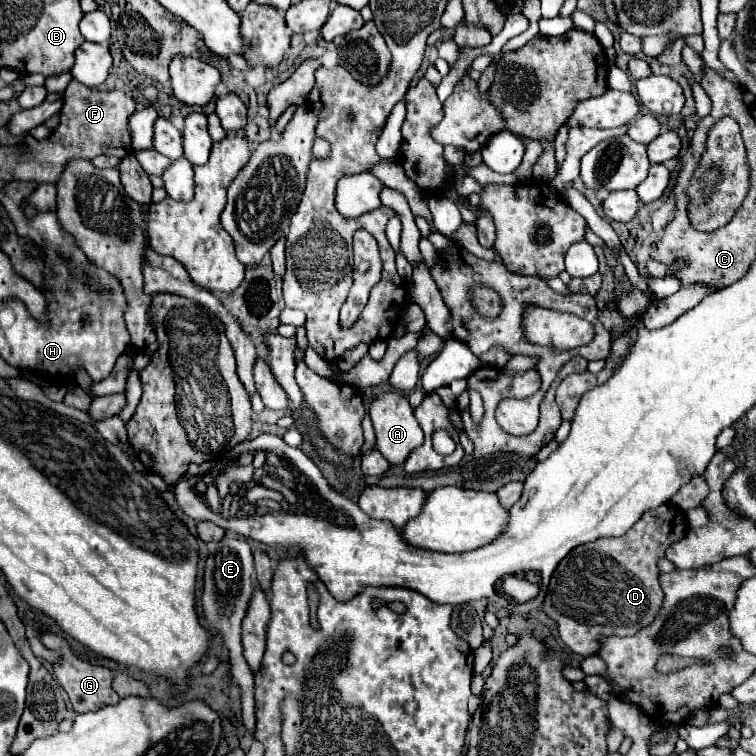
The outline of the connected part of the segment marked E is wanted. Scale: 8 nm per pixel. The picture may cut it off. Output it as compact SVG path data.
M227 535L217 543L217 549L209 551L207 563L205 563L205 575L203 575L203 595L201 595L201 607L203 617L209 623L209 627L215 627L225 647L229 649L229 665L233 671L235 683L239 683L241 689L241 711L243 711L243 725L245 729L255 735L255 675L251 673L247 661L243 659L243 647L241 647L241 623L247 615L247 607L253 597L253 579L255 579L255 567L253 567L253 553L245 539L239 539L235 535Z

